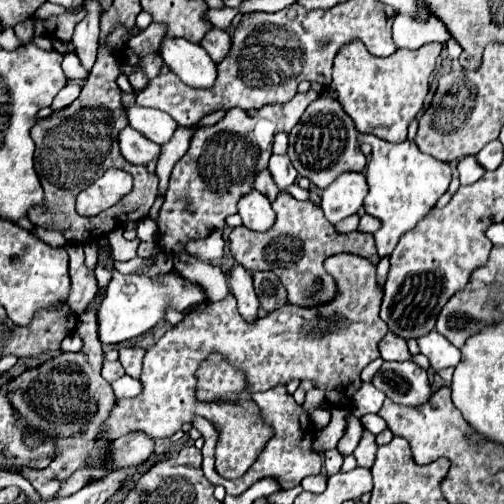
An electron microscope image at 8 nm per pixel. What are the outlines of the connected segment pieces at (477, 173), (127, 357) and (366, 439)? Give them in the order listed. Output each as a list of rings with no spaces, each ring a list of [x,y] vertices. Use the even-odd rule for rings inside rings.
[[[466,156],[458,162],[458,174],[460,174],[460,184],[470,186],[484,176],[484,168],[478,164],[474,156]]]
[[[120,348],[118,352],[120,352],[120,362],[126,374],[132,378],[138,378],[142,374],[142,360],[144,360],[146,350],[144,348]]]
[[[366,432],[362,434],[362,440],[358,444],[358,448],[354,450],[354,456],[358,460],[358,466],[364,466],[364,468],[370,468],[374,464],[374,456],[376,456],[376,450],[378,450],[378,444],[376,444],[376,436],[372,432]]]

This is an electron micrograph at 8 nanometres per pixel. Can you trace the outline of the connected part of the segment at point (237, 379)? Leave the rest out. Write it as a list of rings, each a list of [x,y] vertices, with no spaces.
[[[214,354],[198,370],[196,396],[200,400],[238,400],[242,386],[244,374]]]

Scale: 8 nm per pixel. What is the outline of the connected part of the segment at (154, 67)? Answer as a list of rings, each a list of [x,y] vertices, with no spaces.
[[[150,54],[150,56],[146,56],[146,58],[142,58],[140,60],[140,66],[144,68],[144,72],[148,74],[148,78],[156,78],[158,76],[158,70],[160,70],[160,56],[156,56],[156,54]]]

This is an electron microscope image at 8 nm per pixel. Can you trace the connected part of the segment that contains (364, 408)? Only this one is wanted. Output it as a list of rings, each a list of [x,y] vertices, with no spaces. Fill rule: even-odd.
[[[362,384],[362,388],[354,394],[354,404],[352,404],[352,414],[362,416],[368,412],[378,412],[384,402],[384,394],[376,390],[372,384]]]

